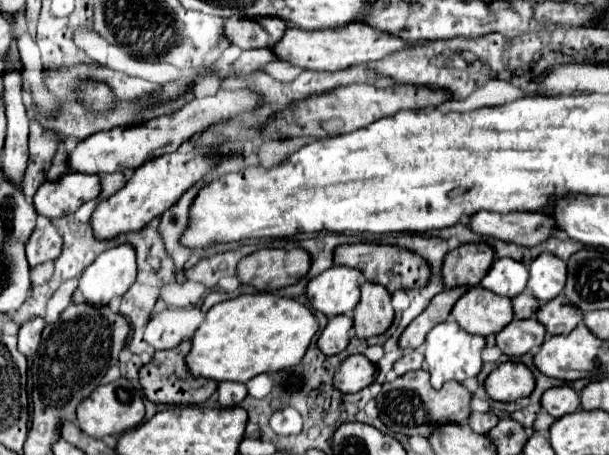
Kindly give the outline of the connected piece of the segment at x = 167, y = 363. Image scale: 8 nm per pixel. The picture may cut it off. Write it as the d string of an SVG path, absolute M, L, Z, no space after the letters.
M183 341L175 349L165 349L157 351L153 359L139 369L139 381L145 397L151 403L167 403L167 405L197 405L209 399L217 391L217 383L205 377L191 377L187 373L187 363L185 357L191 349L191 341Z

